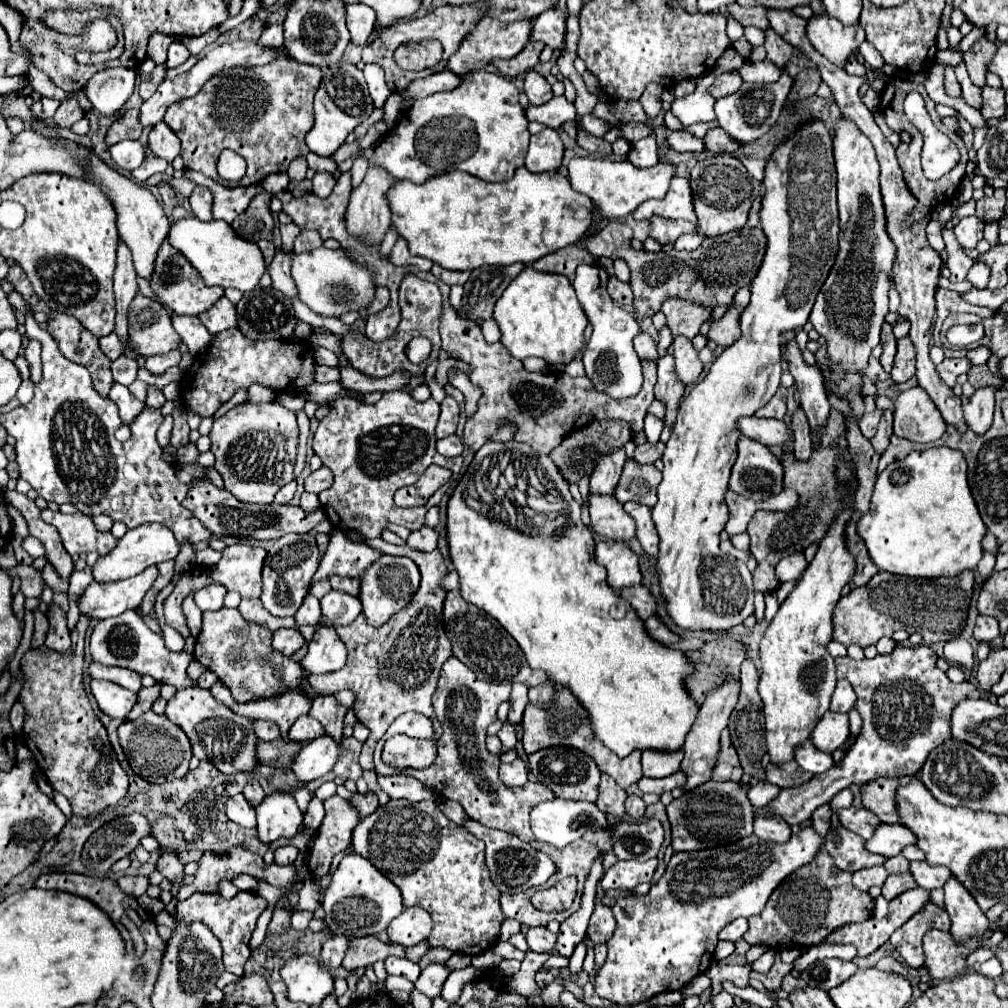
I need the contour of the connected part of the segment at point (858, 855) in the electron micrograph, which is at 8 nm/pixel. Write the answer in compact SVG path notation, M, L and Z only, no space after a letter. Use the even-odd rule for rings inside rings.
M837 827L835 831L829 831L823 847L829 851L835 865L843 871L849 871L849 873L885 863L885 857L869 853L865 849L865 841L861 837L857 837L855 833L849 833L845 827ZM835 837L839 837L841 841L835 843Z

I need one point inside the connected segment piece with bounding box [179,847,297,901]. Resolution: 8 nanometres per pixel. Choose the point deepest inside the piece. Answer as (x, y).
(213, 869)

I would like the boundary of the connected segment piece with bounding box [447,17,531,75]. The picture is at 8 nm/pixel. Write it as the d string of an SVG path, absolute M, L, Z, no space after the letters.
M483 17L473 33L469 33L469 37L465 37L465 41L461 41L457 53L453 53L453 57L449 57L449 65L447 69L457 73L457 75L465 75L469 71L479 71L485 65L489 65L491 59L499 57L499 59L511 59L515 57L527 43L529 43L529 33L531 33L531 21L515 21L511 25L503 25L495 19Z

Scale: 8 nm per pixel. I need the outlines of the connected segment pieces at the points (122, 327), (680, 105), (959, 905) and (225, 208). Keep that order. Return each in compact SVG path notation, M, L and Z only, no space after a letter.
M119 241L117 247L117 269L115 269L115 299L117 299L117 319L115 333L127 345L127 307L137 293L137 273L131 261L131 249Z
M709 73L697 78L695 93L675 99L671 103L671 113L681 121L683 127L689 127L693 123L709 123L715 121L713 103L715 99L707 93L707 87L713 84L715 75Z
M949 877L949 881L943 885L945 891L945 911L951 917L951 935L957 941L967 941L975 935L981 935L987 931L987 917L979 909L977 901L971 897L971 893L957 881L957 877Z
M185 171L185 177L199 183L199 185L205 185L211 189L213 193L213 217L215 219L223 219L227 223L233 223L233 219L237 215L241 215L247 207L249 207L249 201L263 191L261 185L251 185L251 187L237 187L237 189L231 189L231 187L223 187L219 185L217 181L201 175L201 173L195 173L195 171Z

